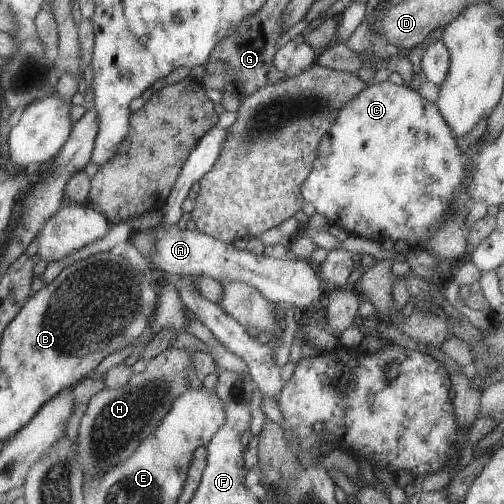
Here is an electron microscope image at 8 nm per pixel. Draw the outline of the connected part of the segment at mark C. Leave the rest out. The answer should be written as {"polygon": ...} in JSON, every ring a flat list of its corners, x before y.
{"polygon":[[376,82,364,87,354,98,351,98,339,111,336,112,336,118,331,127,323,134,319,140,316,149,316,158,312,163,311,171,304,179,300,187,300,196,304,203,314,207,316,213,327,218,330,225,335,225,344,229,348,234,367,238,371,241,383,243,385,240,405,240,407,246,421,248,424,240,434,233,439,225,442,225,442,215,448,209,452,195,462,186,464,178,464,162,461,162,463,154,457,149,455,138,448,130,447,124,439,115,433,102,423,99,415,89,408,85,402,84,397,86,391,82]]}

